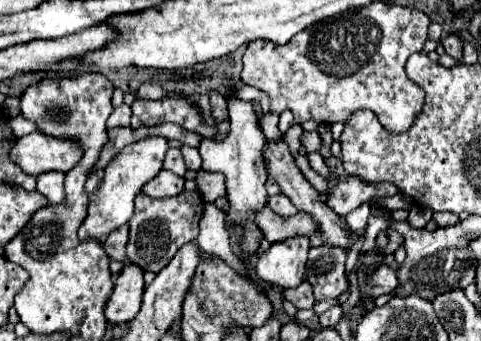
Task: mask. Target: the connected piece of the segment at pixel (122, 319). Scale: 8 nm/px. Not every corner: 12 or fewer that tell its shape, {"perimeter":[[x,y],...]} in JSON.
{"perimeter":[[128,262],[104,312],[112,324],[140,312],[144,270]]}

